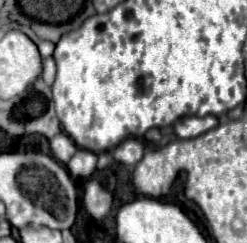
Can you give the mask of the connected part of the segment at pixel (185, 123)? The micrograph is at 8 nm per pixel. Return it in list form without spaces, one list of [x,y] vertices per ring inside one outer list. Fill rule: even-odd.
[[[208,115],[208,117],[182,117],[180,121],[174,123],[174,133],[180,139],[192,139],[192,137],[206,133],[208,129],[214,129],[216,125],[218,125],[218,119],[212,115]]]

